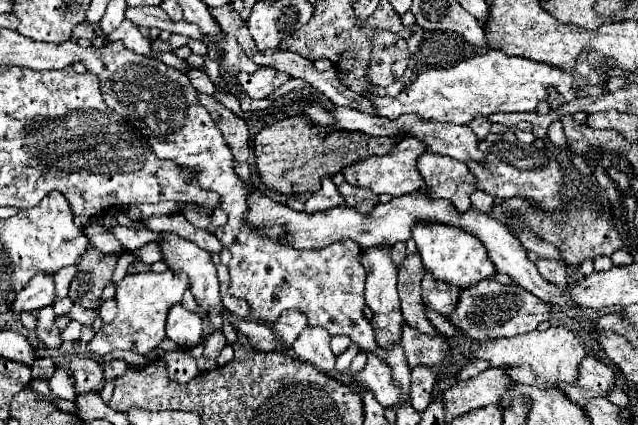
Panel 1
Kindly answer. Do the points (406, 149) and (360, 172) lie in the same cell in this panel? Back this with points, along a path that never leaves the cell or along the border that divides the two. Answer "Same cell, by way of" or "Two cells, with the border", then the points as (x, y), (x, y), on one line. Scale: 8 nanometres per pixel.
Same cell, by way of (382, 161)

